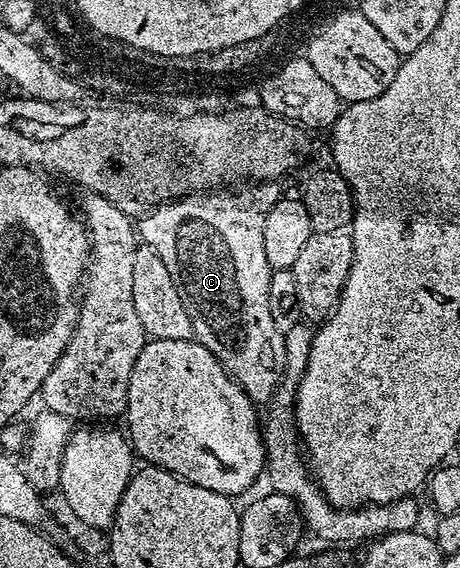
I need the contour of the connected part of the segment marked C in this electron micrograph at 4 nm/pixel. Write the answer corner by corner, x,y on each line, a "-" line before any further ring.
254,182
242,186
239,192
210,190
205,194
183,195
150,209
137,221
136,232
141,243
159,256
175,284
179,300
191,320
193,339
203,344
230,373
234,383
244,389
255,405
265,405
280,383
280,352
274,349
274,339
280,334
272,326
268,314
268,286
272,270
264,258
264,218
280,199
279,185
274,182

